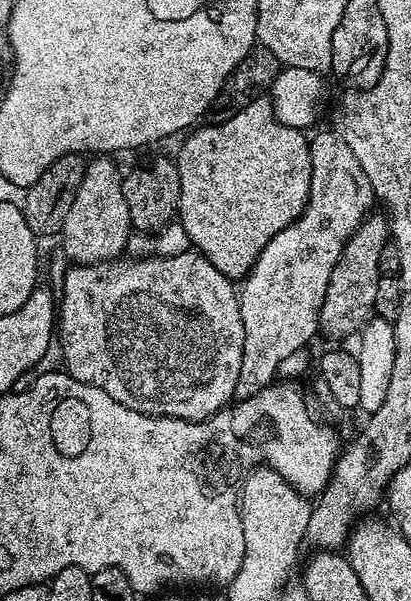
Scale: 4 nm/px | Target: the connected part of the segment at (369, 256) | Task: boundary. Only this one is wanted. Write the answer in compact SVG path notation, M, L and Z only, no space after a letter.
M367 215L360 227L354 231L352 238L344 246L336 266L332 270L332 278L328 278L328 290L324 290L324 306L320 306L318 327L321 335L350 336L362 331L364 325L374 315L376 302L376 282L383 276L378 263L380 250L390 240L390 221L385 215Z

